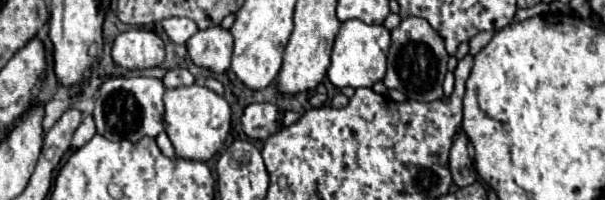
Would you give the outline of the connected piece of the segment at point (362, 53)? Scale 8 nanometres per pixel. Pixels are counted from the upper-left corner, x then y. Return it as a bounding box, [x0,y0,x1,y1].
[329,19,391,87]

